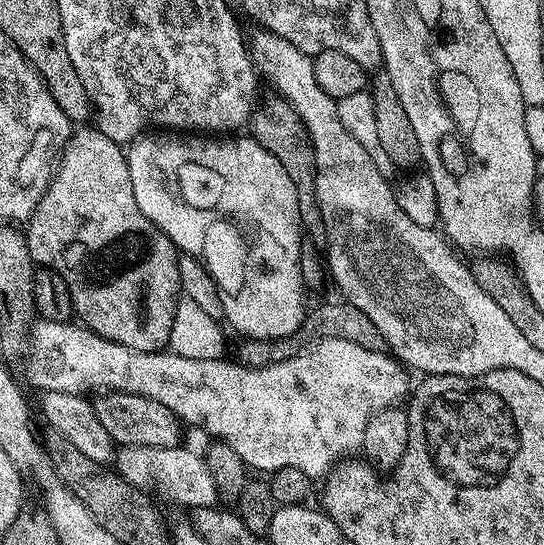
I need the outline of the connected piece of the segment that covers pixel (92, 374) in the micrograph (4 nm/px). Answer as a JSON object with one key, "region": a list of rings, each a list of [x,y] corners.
{"region":[[[35,321],[32,327],[32,350],[33,346],[34,386],[38,389],[38,392],[72,392],[73,394],[90,396],[93,395],[93,390],[98,390],[97,392],[105,392],[107,394],[128,392],[136,396],[144,396],[148,400],[156,400],[156,404],[164,404],[164,408],[168,408],[172,411],[185,425],[187,422],[190,426],[199,426],[204,433],[211,434],[214,438],[219,438],[219,443],[224,444],[228,448],[232,448],[232,452],[236,452],[236,456],[240,456],[251,471],[266,470],[265,472],[273,472],[280,468],[300,468],[300,472],[307,474],[311,480],[321,479],[335,463],[345,459],[347,456],[353,455],[350,453],[352,453],[354,449],[357,451],[359,447],[361,447],[362,438],[366,434],[366,425],[368,424],[371,414],[373,414],[376,409],[374,398],[398,398],[402,393],[404,393],[403,395],[407,393],[407,371],[403,369],[389,353],[380,350],[360,348],[360,344],[348,344],[348,340],[324,340],[323,342],[315,342],[313,346],[307,346],[304,352],[300,352],[288,360],[280,360],[279,362],[268,364],[264,368],[244,366],[237,360],[226,362],[227,359],[225,357],[217,358],[216,360],[188,360],[188,356],[180,356],[179,354],[172,354],[161,350],[157,350],[156,352],[140,352],[136,348],[128,348],[119,342],[104,340],[96,332],[87,330],[85,326],[75,324],[73,321]]]}

